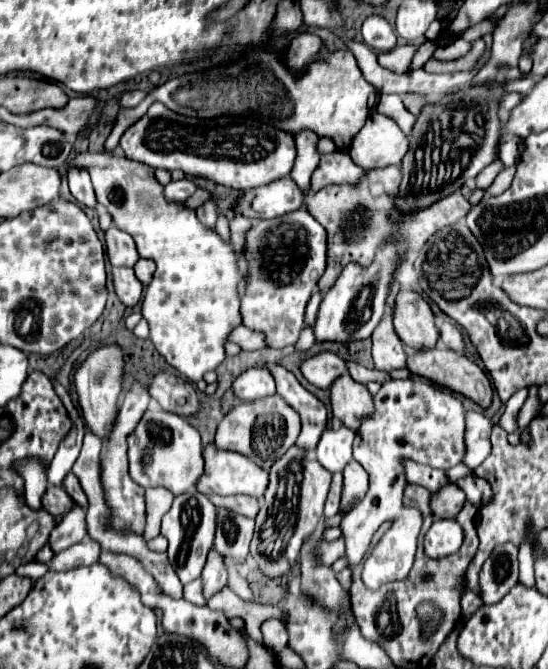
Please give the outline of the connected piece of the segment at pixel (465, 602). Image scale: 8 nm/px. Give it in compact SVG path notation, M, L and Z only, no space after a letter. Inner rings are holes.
M463 591L463 597L461 597L461 609L463 609L463 619L467 621L479 607L483 605L483 601L481 601L481 597L477 597L475 593L471 593L471 591Z

